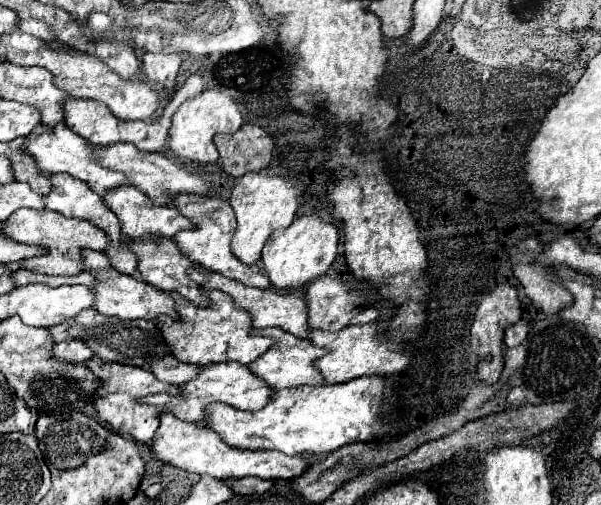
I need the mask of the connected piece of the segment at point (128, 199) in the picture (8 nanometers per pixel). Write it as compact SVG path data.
M119 185L111 191L107 191L107 195L103 195L103 203L119 217L121 233L127 235L129 239L139 239L143 235L157 235L157 237L165 239L165 237L173 237L181 229L193 227L193 223L189 219L185 219L177 209L165 207L165 205L163 207L155 205L145 193L141 193L133 185Z

